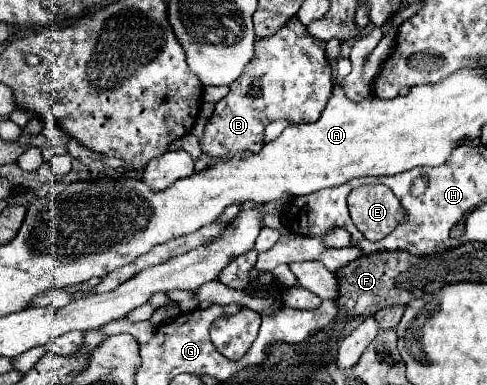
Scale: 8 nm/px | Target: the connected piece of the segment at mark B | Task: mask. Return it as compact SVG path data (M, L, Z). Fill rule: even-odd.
M293 17L273 37L257 39L255 57L229 89L215 105L215 113L201 139L201 149L209 157L231 159L259 153L263 147L263 131L275 119L289 119L295 125L317 121L333 89L325 41L311 37L307 27Z

